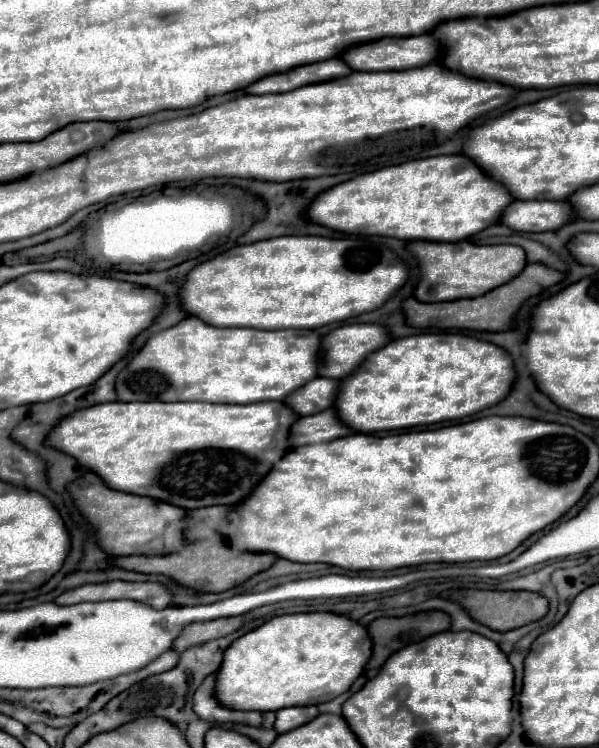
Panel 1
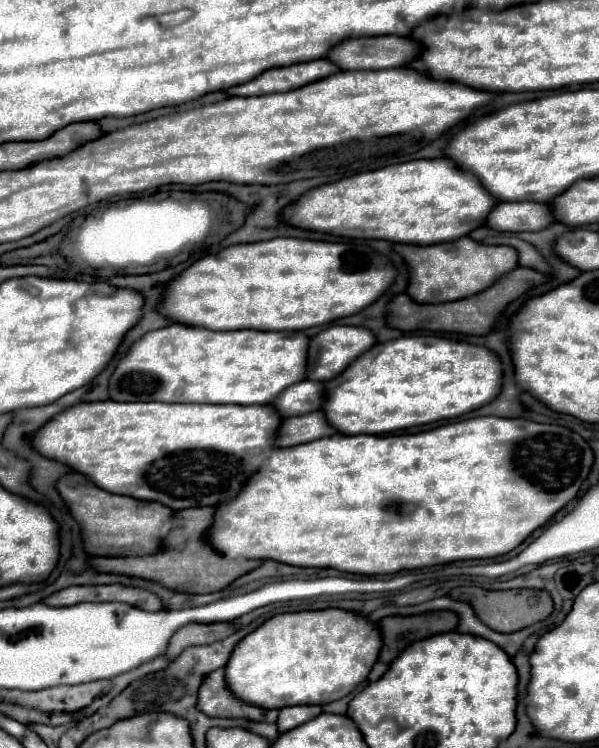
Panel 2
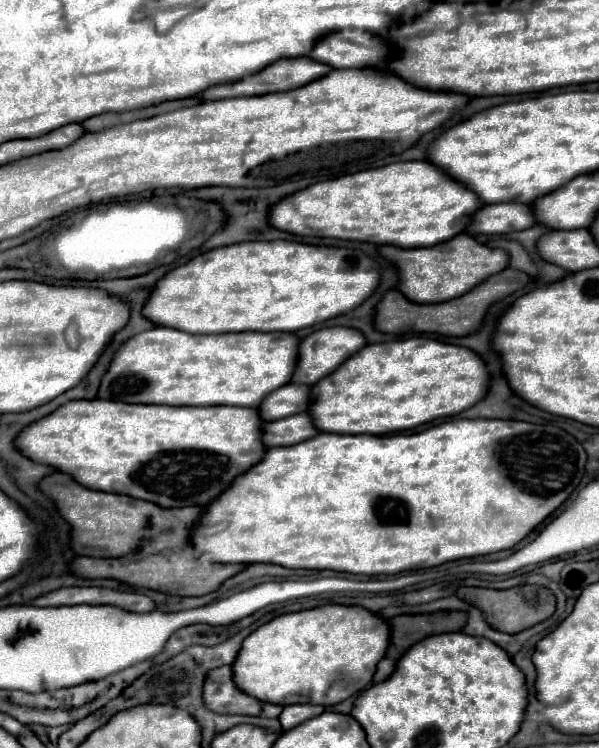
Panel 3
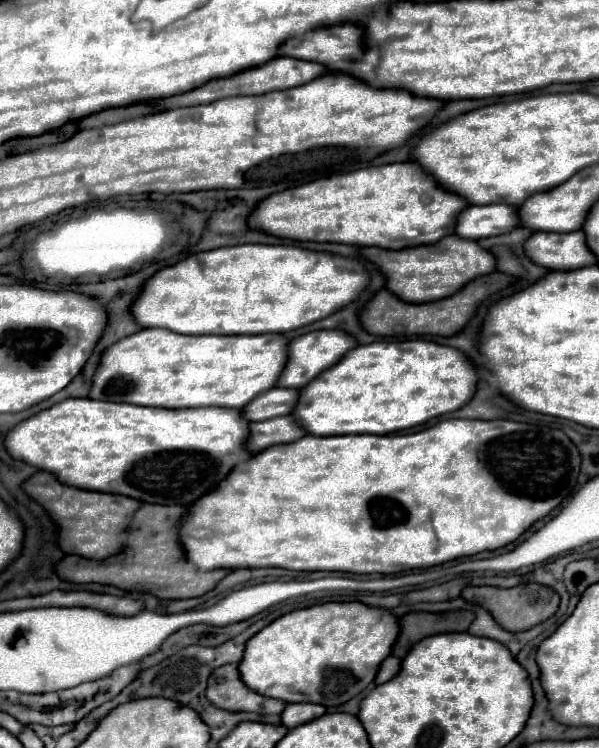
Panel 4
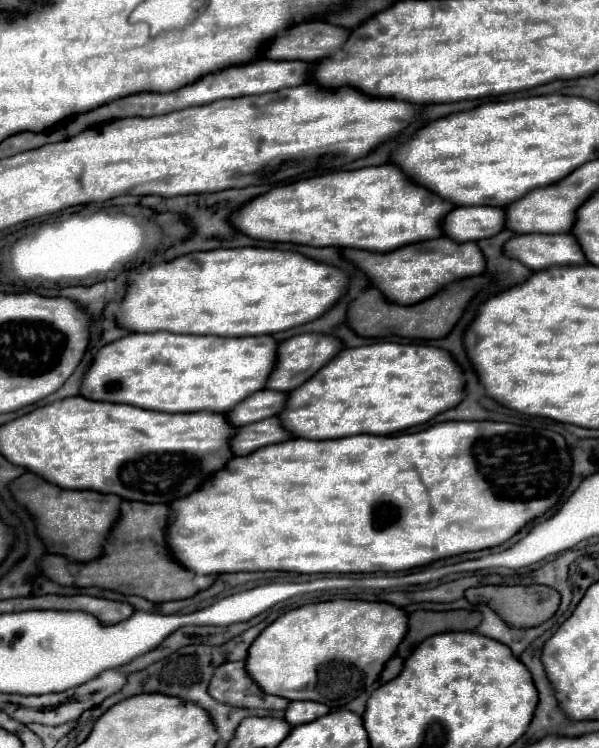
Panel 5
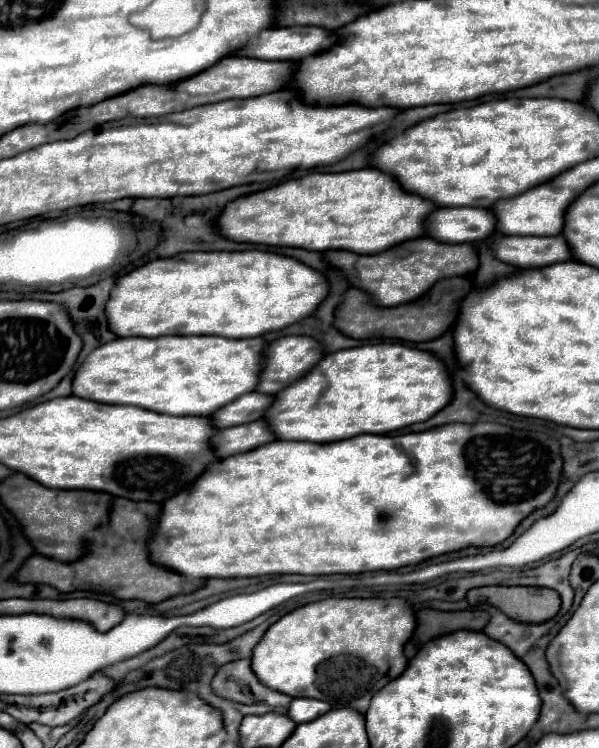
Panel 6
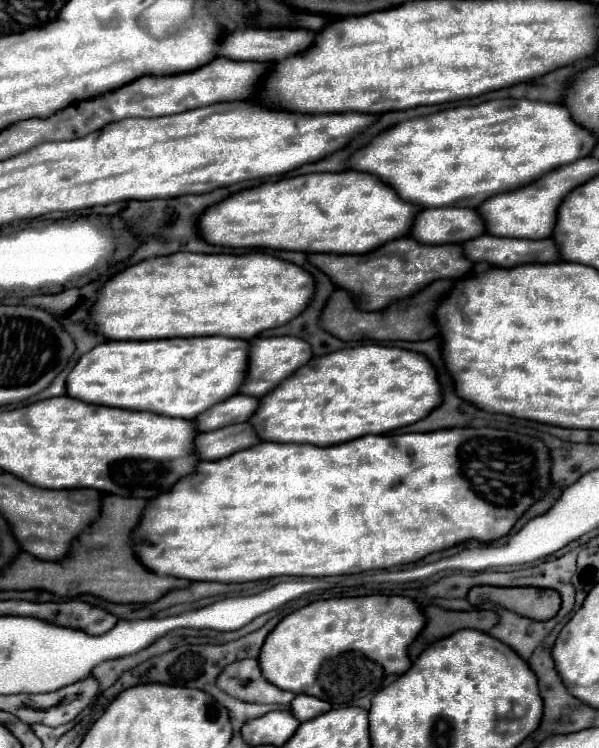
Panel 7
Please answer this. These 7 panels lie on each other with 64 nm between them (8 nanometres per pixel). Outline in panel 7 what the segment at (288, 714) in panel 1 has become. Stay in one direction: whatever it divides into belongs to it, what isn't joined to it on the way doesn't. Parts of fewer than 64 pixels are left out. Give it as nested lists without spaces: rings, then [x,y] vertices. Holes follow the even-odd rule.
[[[300,694],[292,700],[292,706],[290,706],[290,712],[294,714],[294,718],[298,722],[306,722],[306,720],[312,720],[324,712],[328,712],[332,706],[320,698],[314,698],[314,696],[306,696],[306,694]]]

